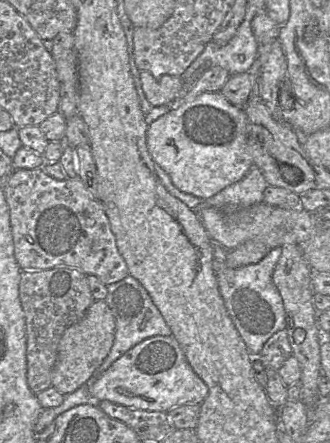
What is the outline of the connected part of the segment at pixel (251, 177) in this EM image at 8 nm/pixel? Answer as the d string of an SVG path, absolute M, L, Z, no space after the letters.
M155 163L154 167L164 187L196 212L206 207L213 207L224 212L251 207L263 202L263 193L268 186L261 171L253 165L240 181L226 187L211 198L201 199L180 191L160 165Z

